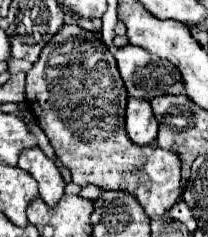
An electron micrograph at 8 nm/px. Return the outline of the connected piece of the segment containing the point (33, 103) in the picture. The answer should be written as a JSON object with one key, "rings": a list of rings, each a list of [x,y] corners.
{"rings":[[[66,24],[44,48],[32,70],[26,74],[26,104],[36,116],[38,126],[44,130],[50,144],[56,150],[60,162],[72,172],[72,182],[78,186],[96,184],[100,190],[128,190],[138,198],[144,212],[150,218],[162,218],[170,212],[172,204],[182,198],[180,180],[180,160],[174,152],[162,150],[158,146],[136,146],[126,134],[126,88],[118,72],[112,52],[78,24]]]}

